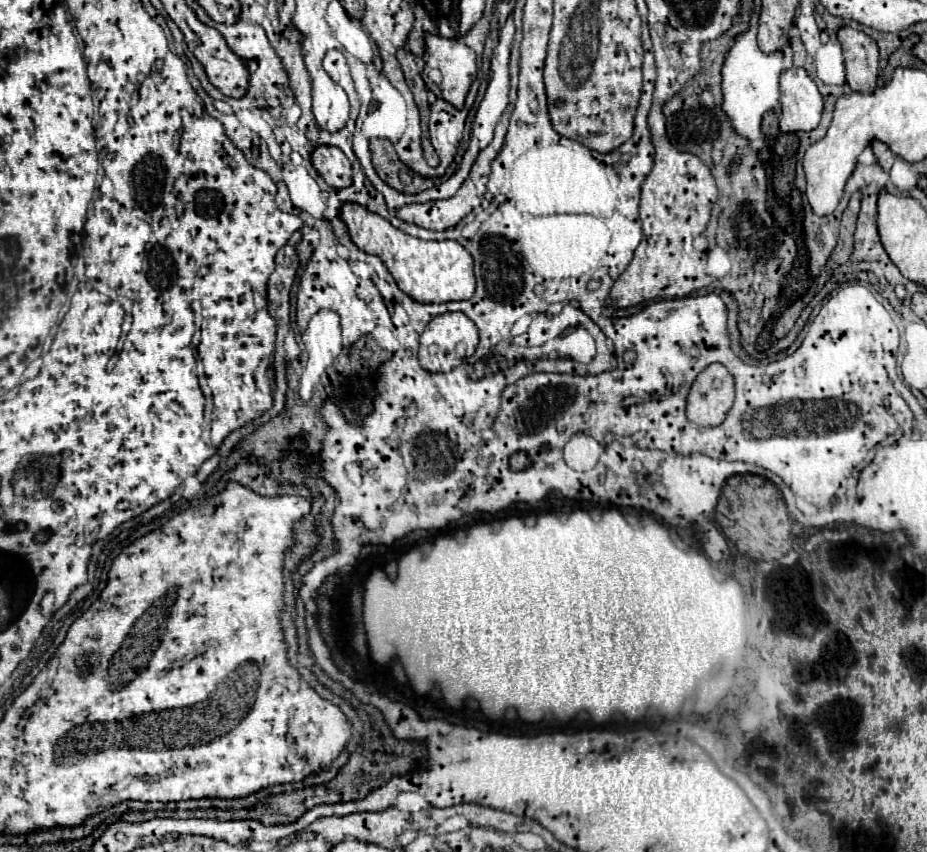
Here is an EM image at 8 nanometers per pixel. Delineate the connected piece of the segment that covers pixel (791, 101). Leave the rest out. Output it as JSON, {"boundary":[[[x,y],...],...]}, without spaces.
{"boundary":[[[805,68],[785,70],[781,76],[781,118],[783,132],[813,130],[823,114],[823,96]]]}

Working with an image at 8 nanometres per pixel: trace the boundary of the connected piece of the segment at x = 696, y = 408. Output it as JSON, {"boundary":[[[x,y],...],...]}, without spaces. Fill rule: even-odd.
{"boundary":[[[723,364],[705,368],[687,396],[687,418],[697,426],[719,426],[733,406],[733,376]]]}

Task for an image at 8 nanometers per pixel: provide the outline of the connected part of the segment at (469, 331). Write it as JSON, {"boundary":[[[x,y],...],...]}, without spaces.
{"boundary":[[[447,312],[447,314],[435,316],[427,324],[425,332],[421,334],[421,346],[419,346],[419,364],[421,364],[421,368],[427,370],[427,372],[449,372],[453,366],[461,364],[459,358],[465,358],[466,345],[463,342],[467,344],[467,356],[471,356],[475,352],[477,342],[479,342],[479,334],[477,334],[477,326],[473,326],[473,322],[465,314]]]}

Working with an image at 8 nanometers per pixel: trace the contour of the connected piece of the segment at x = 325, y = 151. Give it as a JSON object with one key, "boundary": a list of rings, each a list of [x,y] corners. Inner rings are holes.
{"boundary":[[[317,146],[311,154],[315,170],[321,178],[333,188],[347,188],[351,186],[351,164],[347,156],[333,146]]]}

